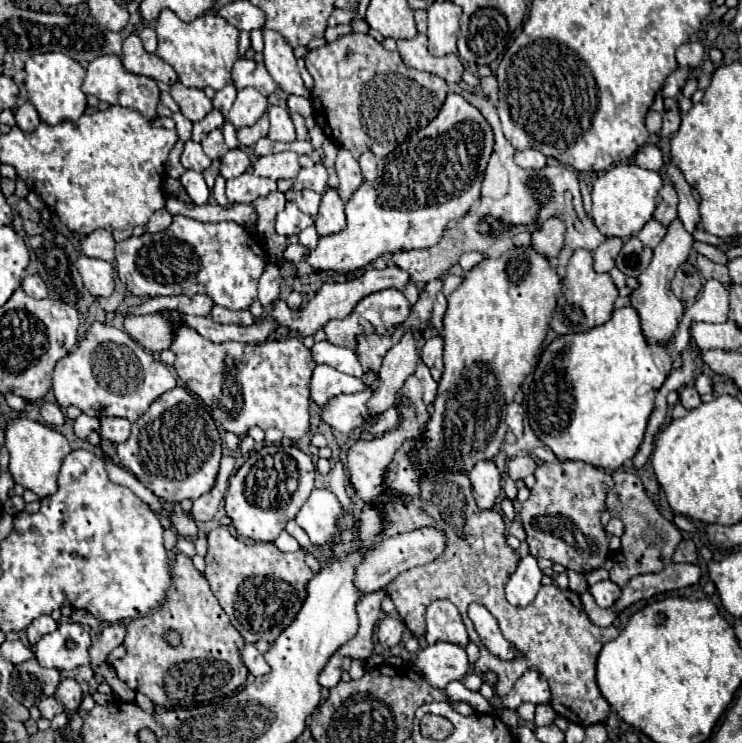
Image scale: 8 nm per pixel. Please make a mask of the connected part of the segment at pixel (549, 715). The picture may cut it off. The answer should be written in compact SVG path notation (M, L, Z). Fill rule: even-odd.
M539 704L537 712L535 712L535 726L549 726L555 720L555 710L551 708L551 704Z

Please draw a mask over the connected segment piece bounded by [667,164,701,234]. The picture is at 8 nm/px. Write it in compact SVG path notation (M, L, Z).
M669 164L669 166L667 166L667 172L669 172L669 178L671 178L671 182L673 182L677 194L679 194L679 218L681 218L685 230L693 234L693 232L697 230L699 220L701 220L697 200L693 198L691 186L689 186L687 180L683 178L681 170L675 168L675 164Z

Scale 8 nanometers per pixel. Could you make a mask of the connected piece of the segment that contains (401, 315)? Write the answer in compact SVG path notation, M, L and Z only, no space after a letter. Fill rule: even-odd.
M381 290L381 292L375 292L375 294L369 294L367 298L363 298L351 316L343 318L343 320L331 320L327 326L325 326L325 334L327 334L327 340L331 344L337 344L337 346L345 346L345 348L351 348L355 350L357 346L357 340L355 336L359 334L371 334L371 332L377 332L377 334L389 334L397 324L401 324L401 320L405 320L411 312L411 304L407 302L407 298L403 296L403 292L399 290Z

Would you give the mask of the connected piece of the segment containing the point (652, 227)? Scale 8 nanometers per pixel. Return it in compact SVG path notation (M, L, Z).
M651 218L651 220L637 232L637 238L639 238L645 246L655 248L655 246L663 240L665 232L667 232L667 228L665 228L659 220L653 220L653 218Z

